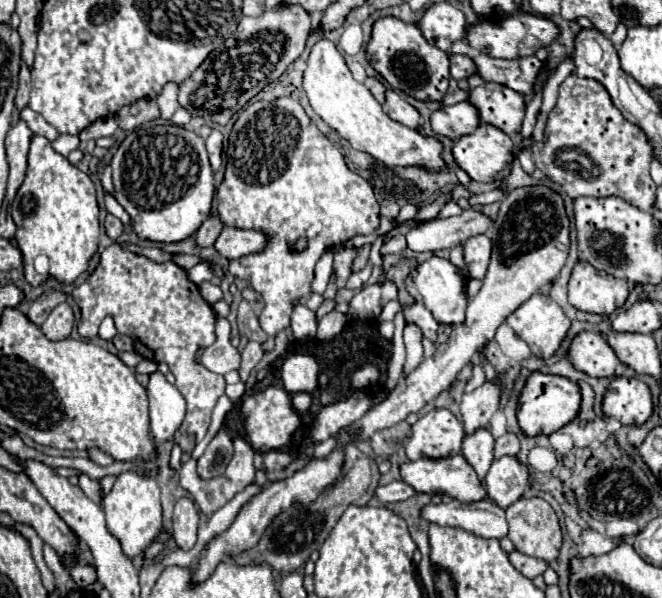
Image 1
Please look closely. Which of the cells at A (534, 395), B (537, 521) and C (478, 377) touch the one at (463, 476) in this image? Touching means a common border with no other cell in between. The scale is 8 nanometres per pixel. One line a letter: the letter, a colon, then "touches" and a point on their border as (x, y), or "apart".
A: apart
B: apart
C: apart

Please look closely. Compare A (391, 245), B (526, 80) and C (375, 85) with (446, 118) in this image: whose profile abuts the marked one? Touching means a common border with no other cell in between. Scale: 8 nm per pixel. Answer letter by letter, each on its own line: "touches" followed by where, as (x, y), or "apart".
A: apart
B: apart
C: apart

